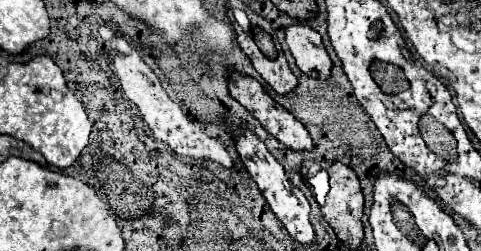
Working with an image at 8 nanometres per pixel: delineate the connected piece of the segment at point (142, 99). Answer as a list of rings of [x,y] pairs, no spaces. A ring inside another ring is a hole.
[[[132,48],[130,54],[118,54],[114,58],[114,72],[116,72],[118,80],[120,80],[120,86],[122,86],[124,94],[130,94],[132,102],[138,106],[144,122],[150,126],[150,130],[152,130],[156,140],[166,142],[172,148],[172,152],[176,152],[178,156],[198,158],[198,160],[212,160],[212,162],[220,164],[226,170],[234,168],[234,160],[230,158],[230,154],[226,152],[222,142],[210,138],[198,124],[194,124],[180,110],[180,106],[162,88],[158,76],[144,64],[144,60],[140,58],[140,54],[134,48]]]

